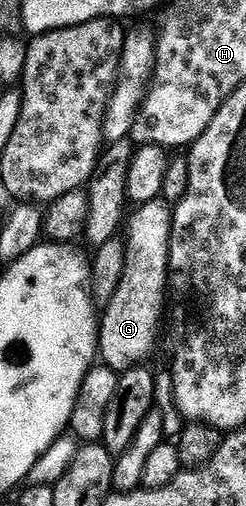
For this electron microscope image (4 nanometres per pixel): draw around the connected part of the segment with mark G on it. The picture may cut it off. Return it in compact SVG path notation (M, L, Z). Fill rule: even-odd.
M163 201L144 203L130 212L125 223L126 251L116 292L106 300L107 312L97 327L97 351L102 362L116 373L142 364L151 351L153 331L163 307L163 289L169 283L172 210Z

